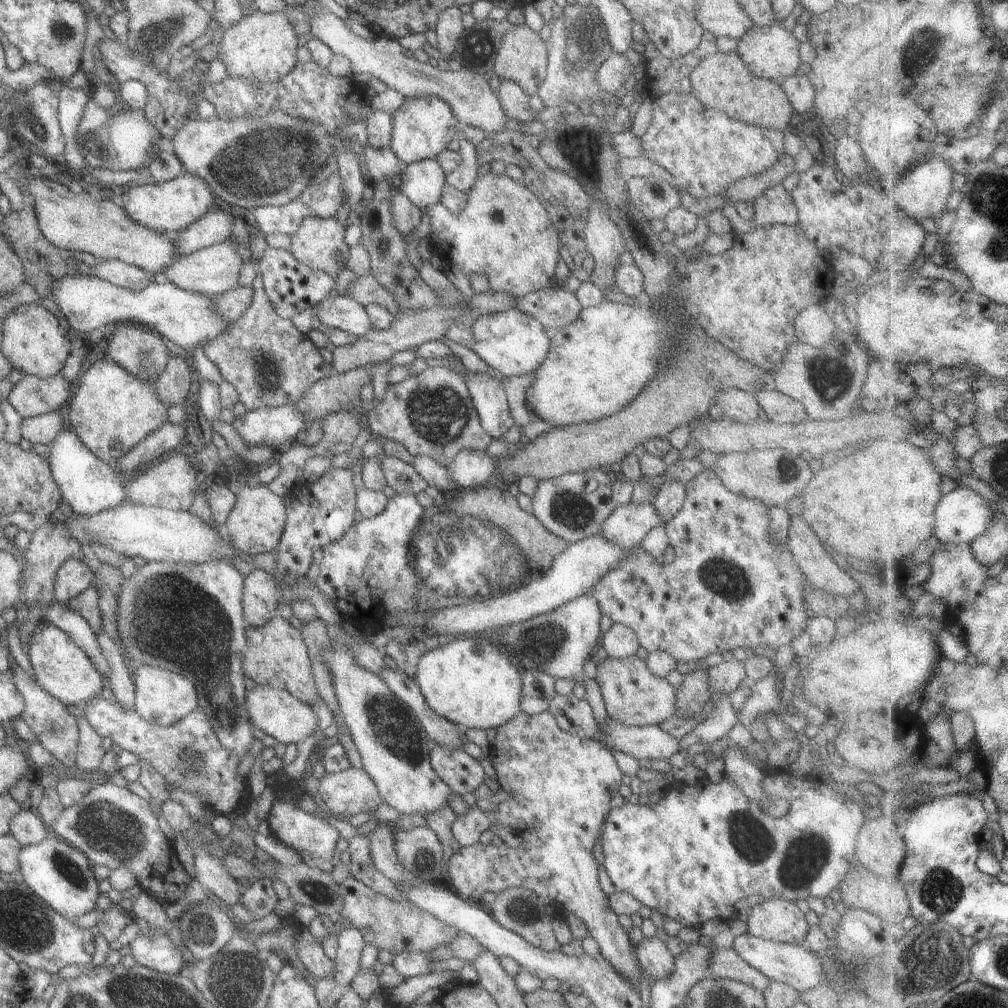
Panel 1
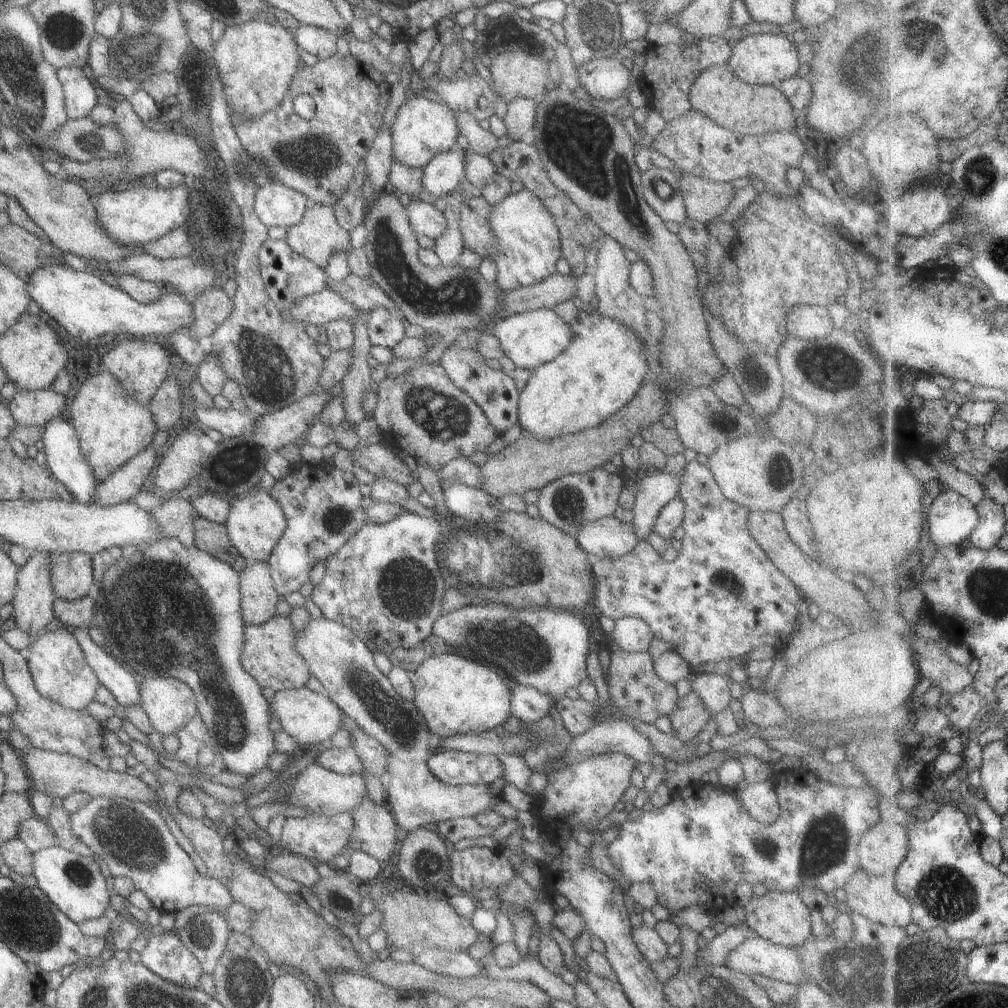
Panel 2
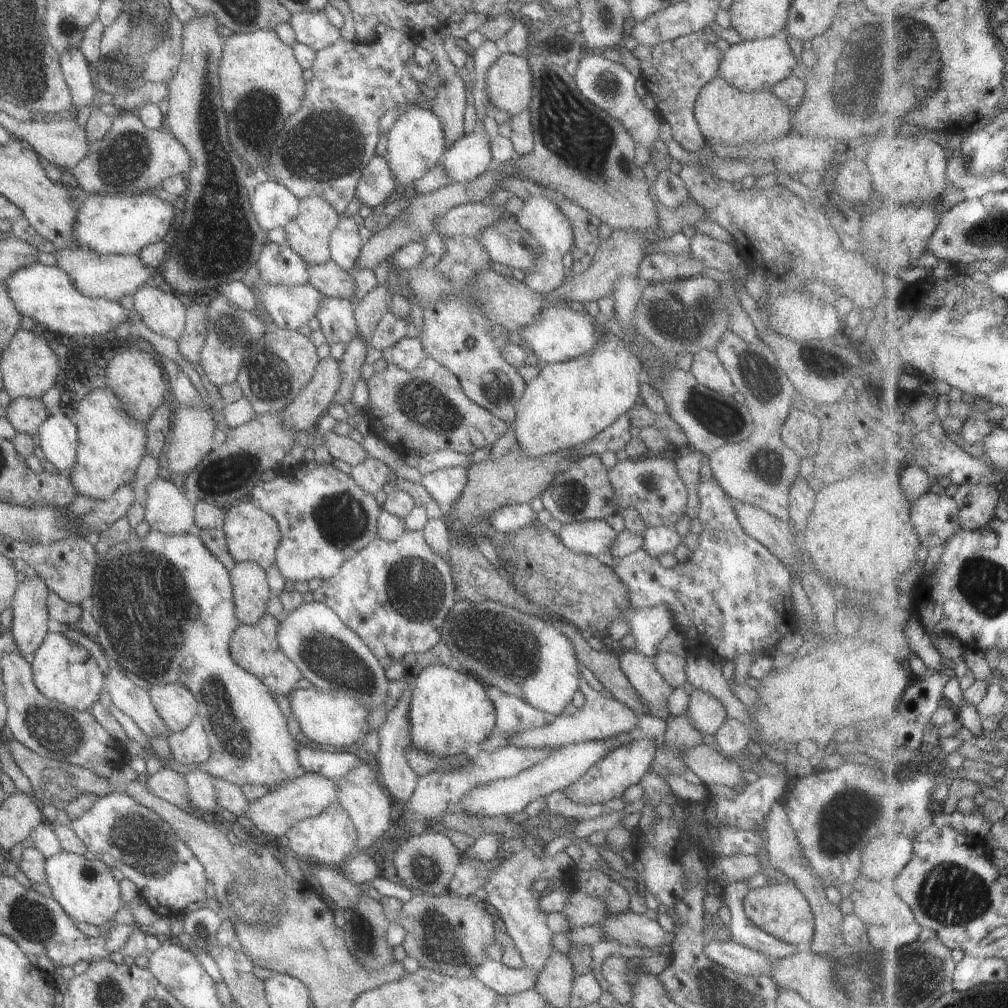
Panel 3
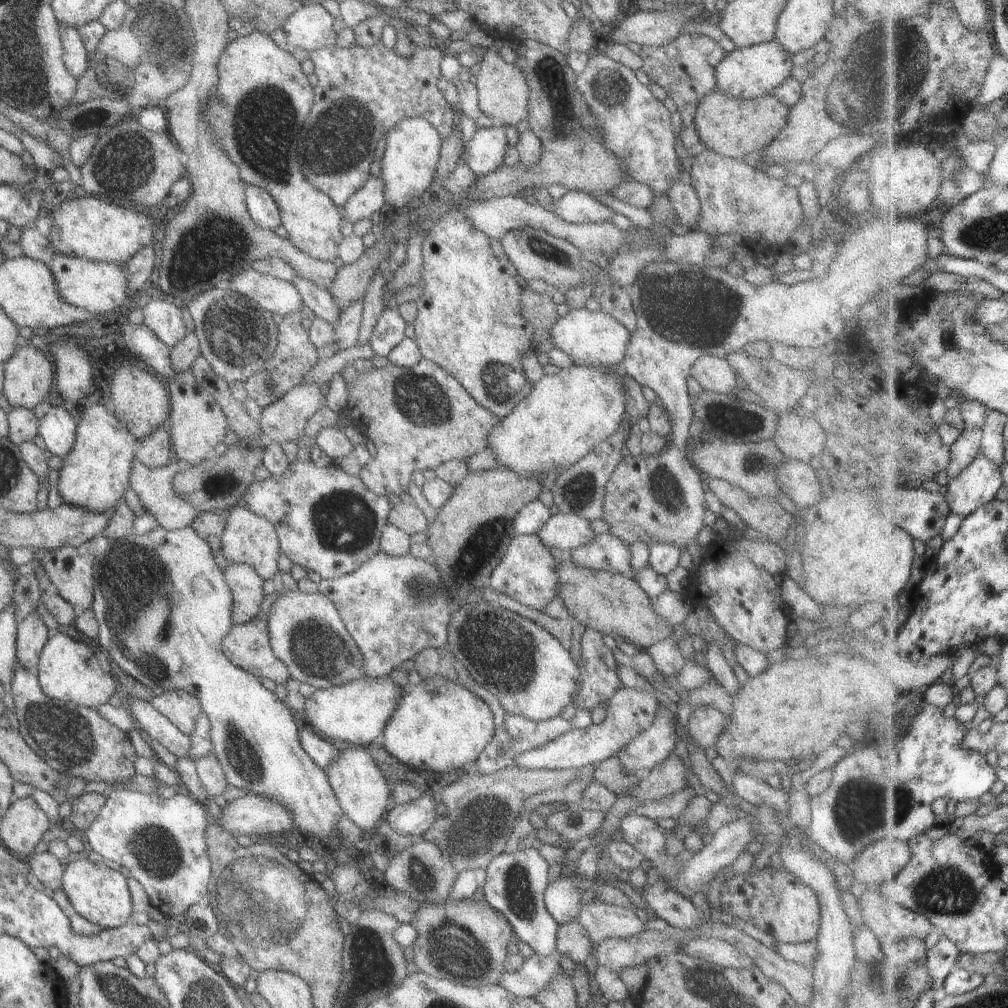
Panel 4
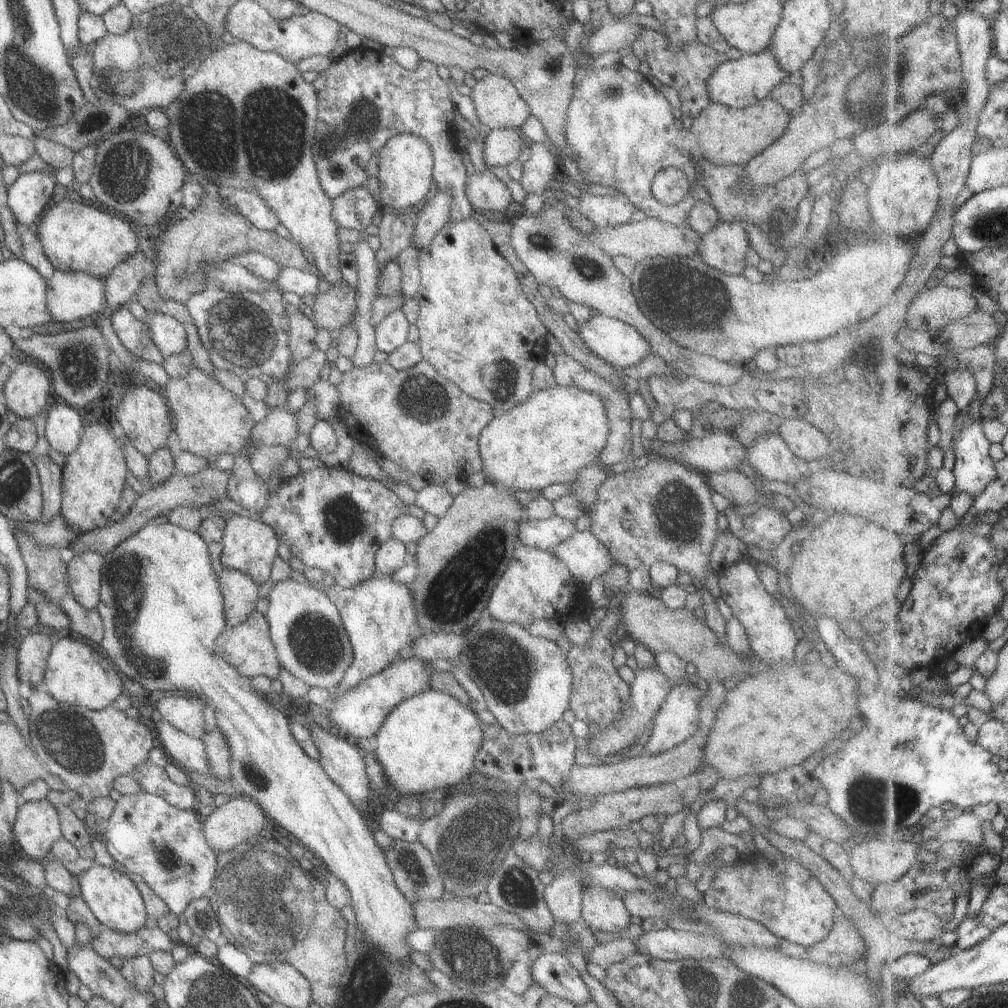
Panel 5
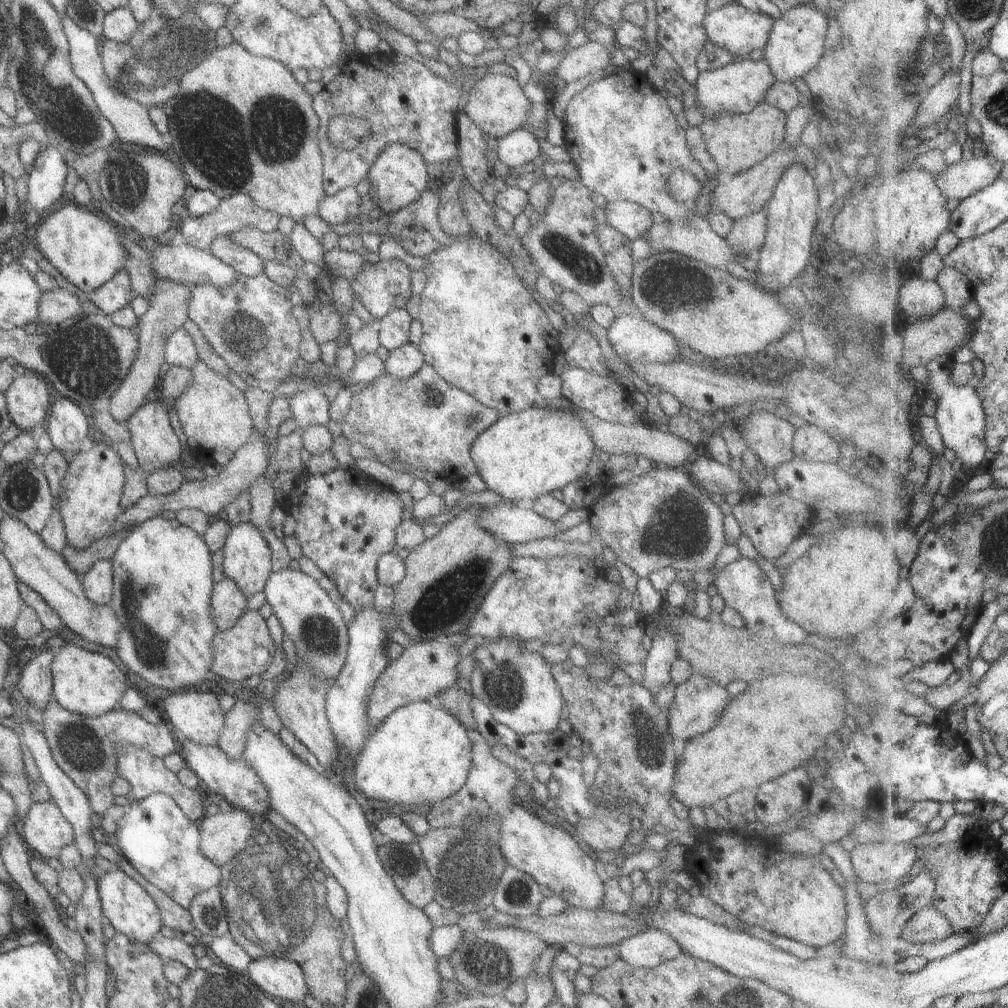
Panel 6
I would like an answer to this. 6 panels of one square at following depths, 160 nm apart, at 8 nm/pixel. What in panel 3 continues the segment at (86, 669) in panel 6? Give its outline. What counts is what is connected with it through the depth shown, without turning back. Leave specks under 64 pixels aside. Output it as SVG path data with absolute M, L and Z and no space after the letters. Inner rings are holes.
M47 632L39 648L33 652L33 660L30 664L32 684L35 689L47 700L51 700L75 711L86 711L98 703L99 694L103 692L103 675L96 666L95 660L89 656L87 650L77 642L69 640L64 634L59 632Z

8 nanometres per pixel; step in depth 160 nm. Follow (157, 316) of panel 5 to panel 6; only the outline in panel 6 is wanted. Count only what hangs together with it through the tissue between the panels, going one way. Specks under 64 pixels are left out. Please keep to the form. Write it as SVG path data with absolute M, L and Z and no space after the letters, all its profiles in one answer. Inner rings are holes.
M182 326L168 335L163 348L165 366L190 369L198 361L192 338Z

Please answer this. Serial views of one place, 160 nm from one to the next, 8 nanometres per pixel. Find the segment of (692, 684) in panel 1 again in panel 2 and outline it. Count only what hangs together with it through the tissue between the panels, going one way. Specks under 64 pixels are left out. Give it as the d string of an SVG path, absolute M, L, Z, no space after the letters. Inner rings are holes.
M689 690L685 696L678 698L668 717L673 729L671 735L684 742L699 733L709 719L709 712L701 698L693 690Z

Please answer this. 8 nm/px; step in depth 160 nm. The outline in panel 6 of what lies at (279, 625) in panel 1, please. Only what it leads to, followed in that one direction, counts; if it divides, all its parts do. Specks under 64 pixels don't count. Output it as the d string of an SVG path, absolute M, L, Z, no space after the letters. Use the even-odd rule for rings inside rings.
M246 609L233 626L217 631L210 642L212 662L210 671L213 677L223 680L237 680L243 683L252 674L261 675L271 663L274 652L273 641L265 626L265 620L257 613Z

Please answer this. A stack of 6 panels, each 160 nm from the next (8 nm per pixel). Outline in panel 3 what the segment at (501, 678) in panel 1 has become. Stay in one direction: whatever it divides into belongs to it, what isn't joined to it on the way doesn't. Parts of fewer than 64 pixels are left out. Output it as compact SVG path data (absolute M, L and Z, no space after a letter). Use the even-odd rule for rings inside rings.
M429 664L413 678L413 682L407 710L411 748L435 756L454 756L464 753L469 744L490 737L494 729L494 709L482 680L464 670Z

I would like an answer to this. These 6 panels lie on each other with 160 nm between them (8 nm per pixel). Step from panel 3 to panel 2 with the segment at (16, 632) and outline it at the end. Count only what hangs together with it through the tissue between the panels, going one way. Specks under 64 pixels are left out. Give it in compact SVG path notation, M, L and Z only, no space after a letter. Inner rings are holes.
M33 550L29 553L27 558L27 562L23 564L23 566L19 567L16 577L16 590L15 594L11 600L11 606L13 607L13 612L10 616L13 617L13 622L15 622L15 627L19 628L19 630L23 630L23 632L27 632L27 634L38 635L38 633L44 632L45 626L51 622L53 617L52 605L57 600L53 595L51 589L50 582L50 574L49 571L49 561L51 560L51 553L49 552L39 552L39 550Z

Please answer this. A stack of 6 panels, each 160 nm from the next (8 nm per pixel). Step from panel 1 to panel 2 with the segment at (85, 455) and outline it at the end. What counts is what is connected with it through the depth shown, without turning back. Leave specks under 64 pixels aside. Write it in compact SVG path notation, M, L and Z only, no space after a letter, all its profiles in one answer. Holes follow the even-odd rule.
M59 417L50 420L44 425L40 439L41 444L43 444L43 453L45 453L45 467L54 480L67 488L69 496L73 496L73 502L79 504L91 503L97 480L95 480L87 460L83 458L75 430L69 425L69 422L64 422Z

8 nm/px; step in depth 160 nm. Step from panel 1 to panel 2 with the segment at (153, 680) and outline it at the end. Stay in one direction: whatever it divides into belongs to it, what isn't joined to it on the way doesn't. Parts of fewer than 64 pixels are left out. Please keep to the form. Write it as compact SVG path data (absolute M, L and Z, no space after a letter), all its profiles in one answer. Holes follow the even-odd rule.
M139 678L138 706L145 712L153 731L174 734L198 715L193 692L178 679Z

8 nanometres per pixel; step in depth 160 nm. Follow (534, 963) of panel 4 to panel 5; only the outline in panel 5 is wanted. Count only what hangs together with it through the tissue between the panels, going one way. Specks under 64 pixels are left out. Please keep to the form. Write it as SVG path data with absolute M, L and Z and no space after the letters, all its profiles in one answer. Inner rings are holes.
M539 953L529 965L532 983L539 985L545 994L558 996L574 1005L584 1005L590 1000L587 987L565 955Z

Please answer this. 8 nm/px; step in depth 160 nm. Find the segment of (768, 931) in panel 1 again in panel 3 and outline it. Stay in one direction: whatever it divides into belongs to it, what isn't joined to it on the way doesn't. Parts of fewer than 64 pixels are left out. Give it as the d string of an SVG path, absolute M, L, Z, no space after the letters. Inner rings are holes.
M777 879L775 884L771 884L771 886L765 883L761 888L748 890L741 904L743 904L743 911L745 916L747 916L747 920L749 920L756 928L763 930L765 934L773 936L775 940L781 940L783 943L793 944L798 947L809 944L814 928L813 916L805 898L792 883L783 883L779 879Z

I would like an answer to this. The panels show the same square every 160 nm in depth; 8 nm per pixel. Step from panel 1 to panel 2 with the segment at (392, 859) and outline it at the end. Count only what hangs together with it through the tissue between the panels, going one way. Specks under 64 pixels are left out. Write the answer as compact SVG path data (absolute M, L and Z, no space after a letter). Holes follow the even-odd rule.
M365 797L350 814L354 829L350 835L351 844L348 841L342 852L327 865L332 870L345 871L347 858L353 849L375 858L377 862L387 863L389 858L394 858L398 844L395 837L397 826L389 810Z

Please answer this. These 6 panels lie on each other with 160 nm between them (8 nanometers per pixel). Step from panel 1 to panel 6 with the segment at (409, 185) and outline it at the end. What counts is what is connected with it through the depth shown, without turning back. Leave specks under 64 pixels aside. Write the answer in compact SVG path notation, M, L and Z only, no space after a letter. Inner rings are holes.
M526 126L512 130L502 137L496 138L495 152L497 158L509 168L521 168L530 163L539 154L539 142Z

